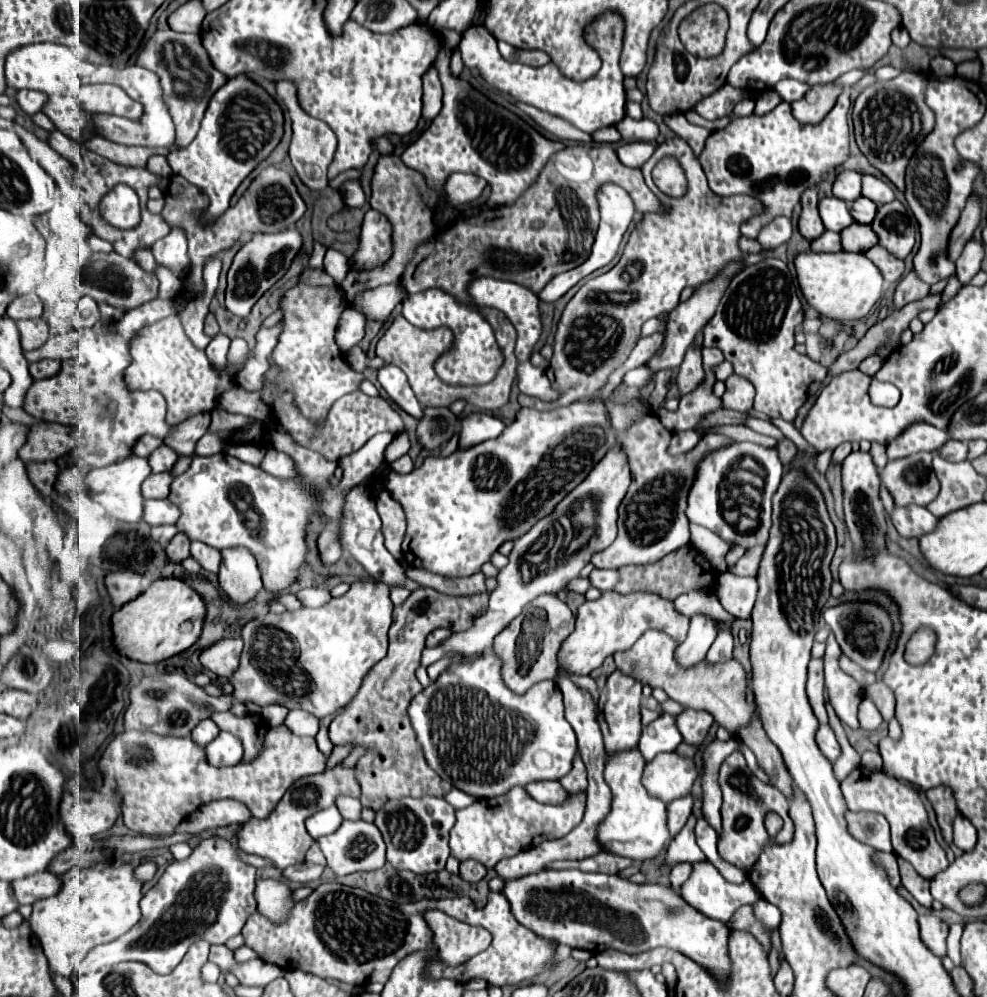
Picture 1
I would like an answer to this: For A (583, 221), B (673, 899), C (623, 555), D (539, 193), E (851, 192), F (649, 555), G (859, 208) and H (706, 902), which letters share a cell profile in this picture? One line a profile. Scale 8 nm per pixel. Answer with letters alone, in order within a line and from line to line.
A D
B
C F
E
G
H

